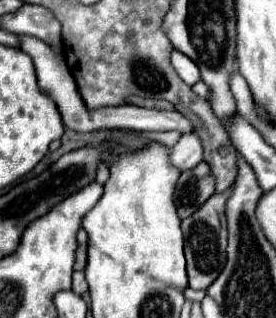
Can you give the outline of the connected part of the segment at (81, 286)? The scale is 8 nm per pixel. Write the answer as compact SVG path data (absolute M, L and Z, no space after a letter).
M76 271L76 273L72 275L72 291L74 291L76 295L84 295L84 293L88 291L88 283L86 283L82 271Z

